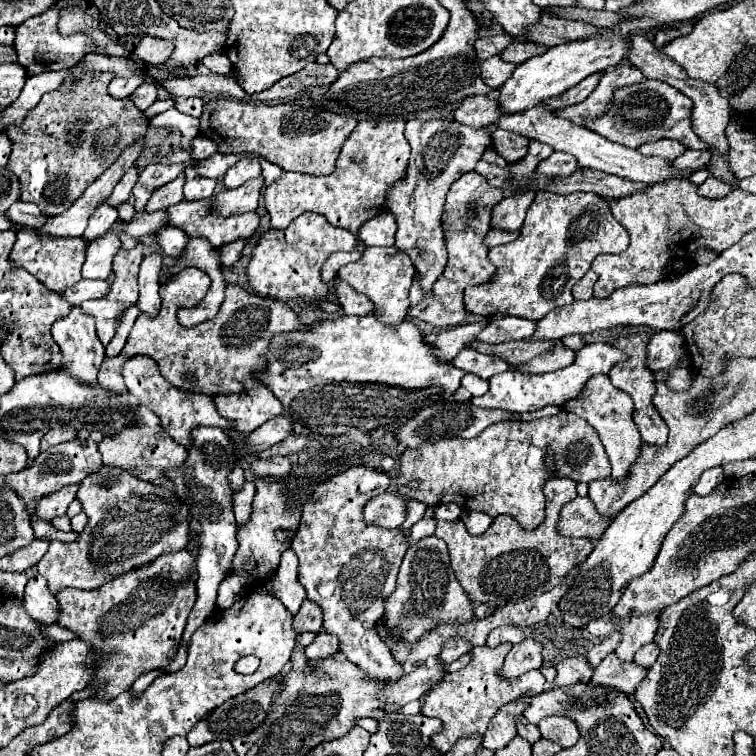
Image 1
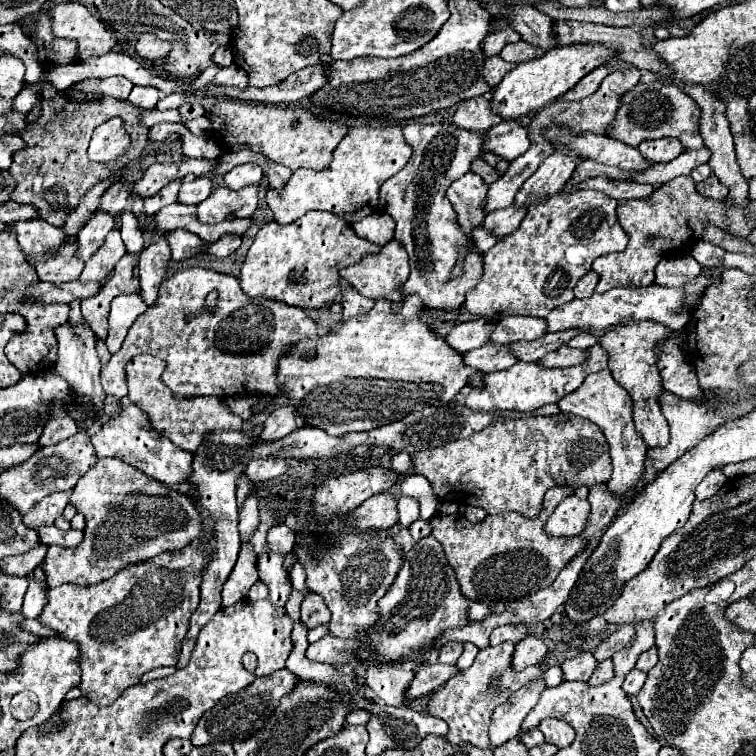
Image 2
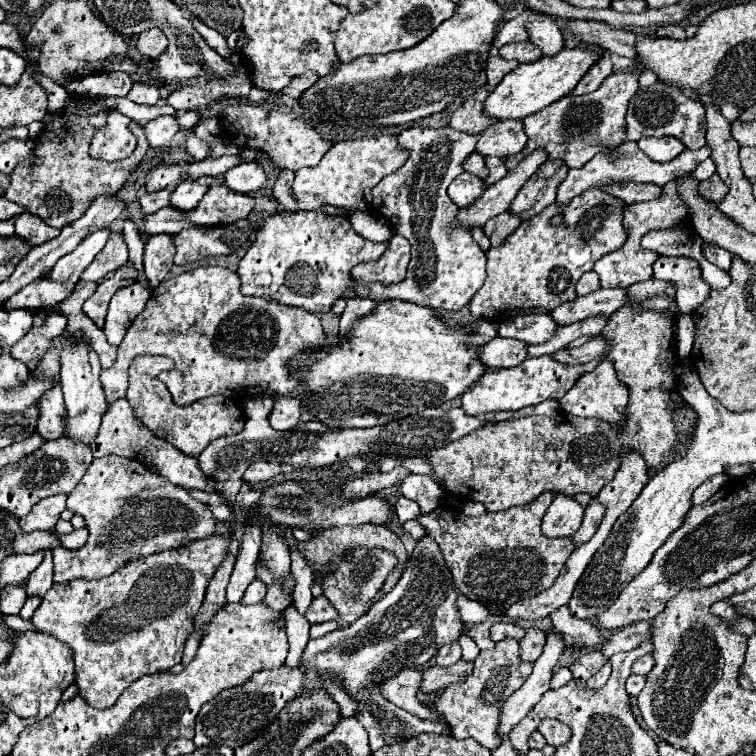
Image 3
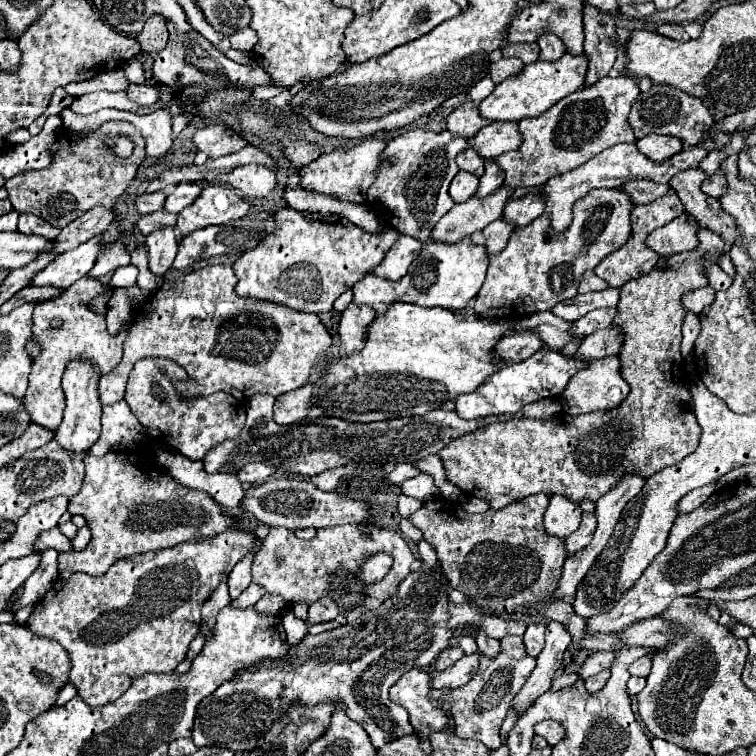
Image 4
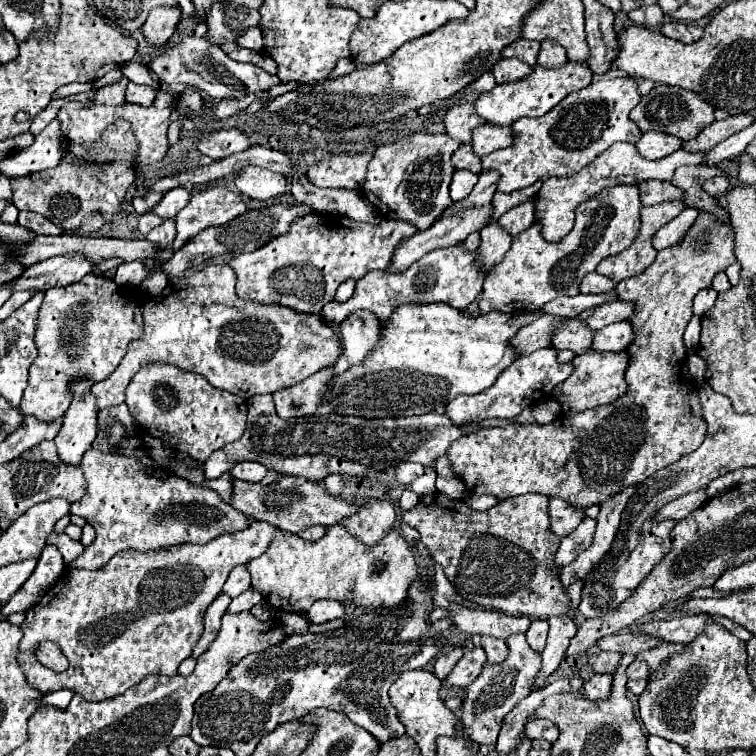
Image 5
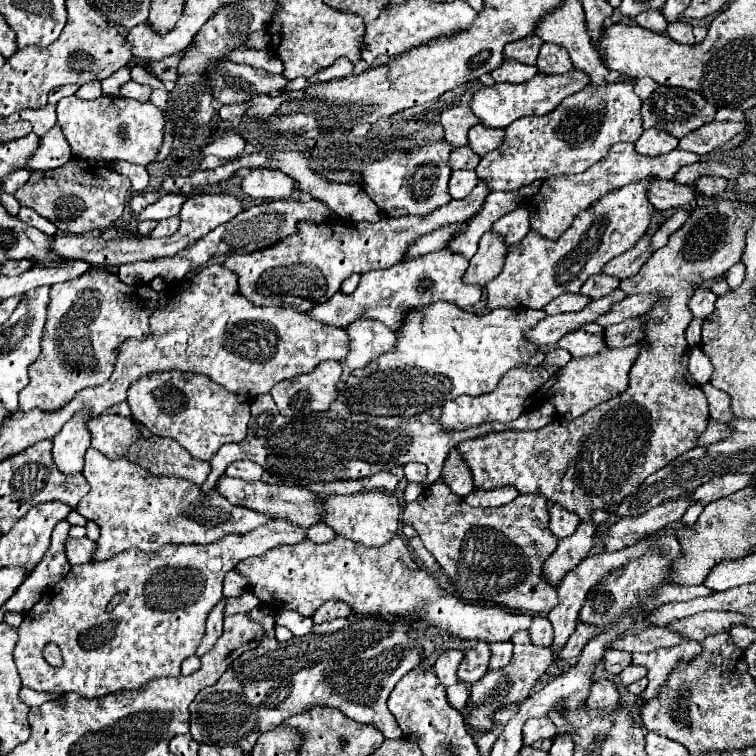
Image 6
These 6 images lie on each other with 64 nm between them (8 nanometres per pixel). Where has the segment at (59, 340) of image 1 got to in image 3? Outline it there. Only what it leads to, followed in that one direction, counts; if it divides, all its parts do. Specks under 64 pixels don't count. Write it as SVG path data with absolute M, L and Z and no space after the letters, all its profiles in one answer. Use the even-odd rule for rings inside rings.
M72 340L70 346L64 346L64 352L60 352L60 382L62 382L64 402L68 408L66 436L84 444L92 444L100 428L100 420L108 410L98 376L100 376L100 360L96 352L88 348L88 344L84 344L82 340Z

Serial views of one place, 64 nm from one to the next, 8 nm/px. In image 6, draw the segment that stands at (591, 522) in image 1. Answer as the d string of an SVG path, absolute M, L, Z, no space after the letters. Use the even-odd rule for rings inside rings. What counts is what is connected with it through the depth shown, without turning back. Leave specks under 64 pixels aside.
M560 504L550 506L550 532L556 534L560 540L570 536L580 524L580 518L574 512L568 512L566 508L560 508Z

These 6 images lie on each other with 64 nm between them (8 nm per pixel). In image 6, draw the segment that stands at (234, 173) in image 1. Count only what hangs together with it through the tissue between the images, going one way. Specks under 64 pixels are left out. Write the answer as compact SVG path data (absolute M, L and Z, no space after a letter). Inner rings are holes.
M250 170L242 182L242 190L254 200L282 200L294 192L294 180L278 170Z

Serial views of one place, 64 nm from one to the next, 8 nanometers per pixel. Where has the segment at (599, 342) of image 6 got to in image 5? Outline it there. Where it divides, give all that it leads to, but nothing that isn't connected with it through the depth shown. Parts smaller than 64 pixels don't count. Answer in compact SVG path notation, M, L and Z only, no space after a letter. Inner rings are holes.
M566 320L566 322L560 322L552 332L552 348L584 354L592 344L592 336L594 336L594 330L582 324L582 320Z

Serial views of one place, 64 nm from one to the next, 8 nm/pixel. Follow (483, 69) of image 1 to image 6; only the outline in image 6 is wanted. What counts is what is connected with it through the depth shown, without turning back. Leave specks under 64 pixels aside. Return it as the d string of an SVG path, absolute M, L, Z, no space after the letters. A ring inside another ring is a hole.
M504 60L504 62L492 72L492 78L494 78L496 82L512 82L512 84L518 84L518 82L530 80L536 72L538 72L536 66L520 64L520 62L516 62L516 60Z

